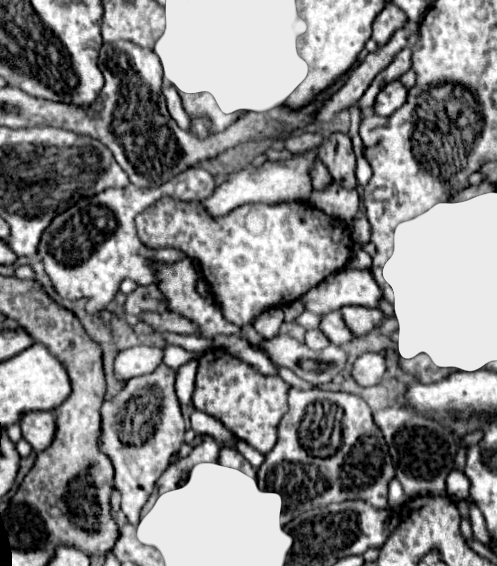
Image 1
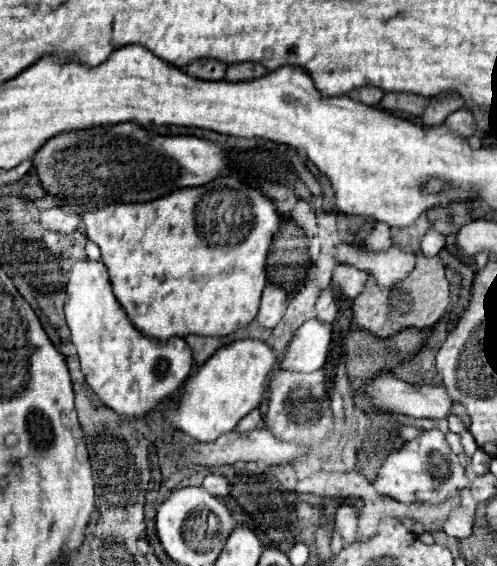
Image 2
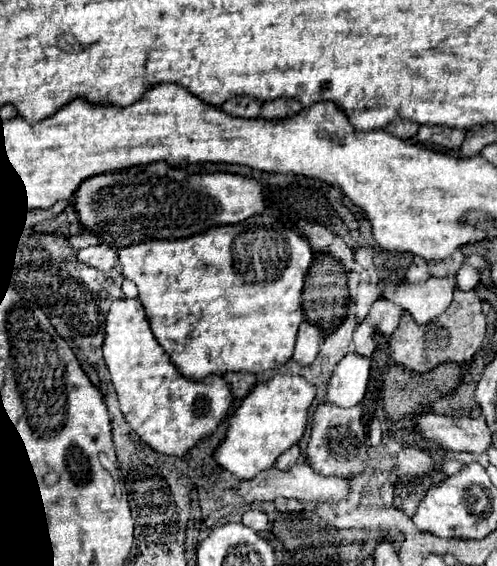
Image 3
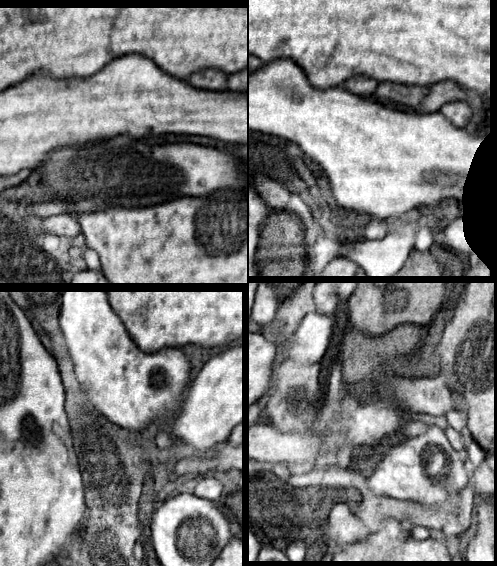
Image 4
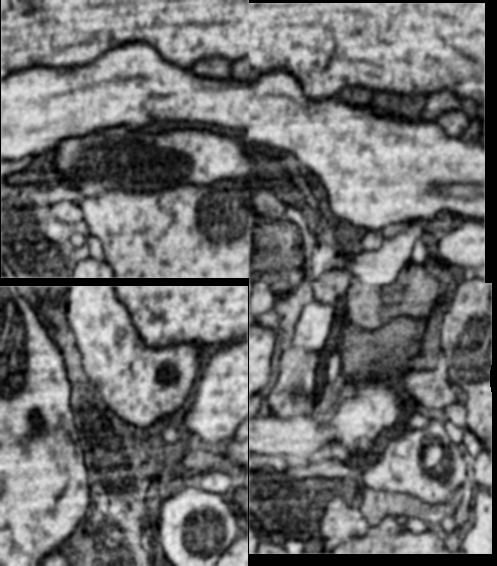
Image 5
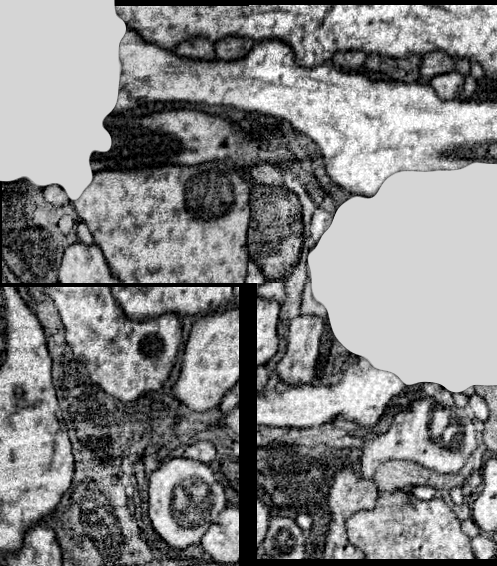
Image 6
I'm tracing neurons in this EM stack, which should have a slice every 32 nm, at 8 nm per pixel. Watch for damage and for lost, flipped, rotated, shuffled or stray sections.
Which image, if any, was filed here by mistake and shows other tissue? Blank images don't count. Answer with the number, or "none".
1

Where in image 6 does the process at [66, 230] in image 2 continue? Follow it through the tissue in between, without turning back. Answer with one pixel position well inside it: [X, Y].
[57, 195]

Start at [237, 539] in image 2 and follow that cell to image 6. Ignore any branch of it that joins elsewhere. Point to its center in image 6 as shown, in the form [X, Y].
[225, 541]

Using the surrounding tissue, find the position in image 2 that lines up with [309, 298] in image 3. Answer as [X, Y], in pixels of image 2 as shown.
[272, 262]

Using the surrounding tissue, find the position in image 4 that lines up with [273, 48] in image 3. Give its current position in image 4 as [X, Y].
[238, 20]

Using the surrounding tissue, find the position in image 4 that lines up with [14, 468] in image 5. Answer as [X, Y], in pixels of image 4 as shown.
[8, 474]

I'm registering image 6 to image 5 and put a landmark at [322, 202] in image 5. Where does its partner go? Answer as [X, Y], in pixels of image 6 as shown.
[318, 168]

